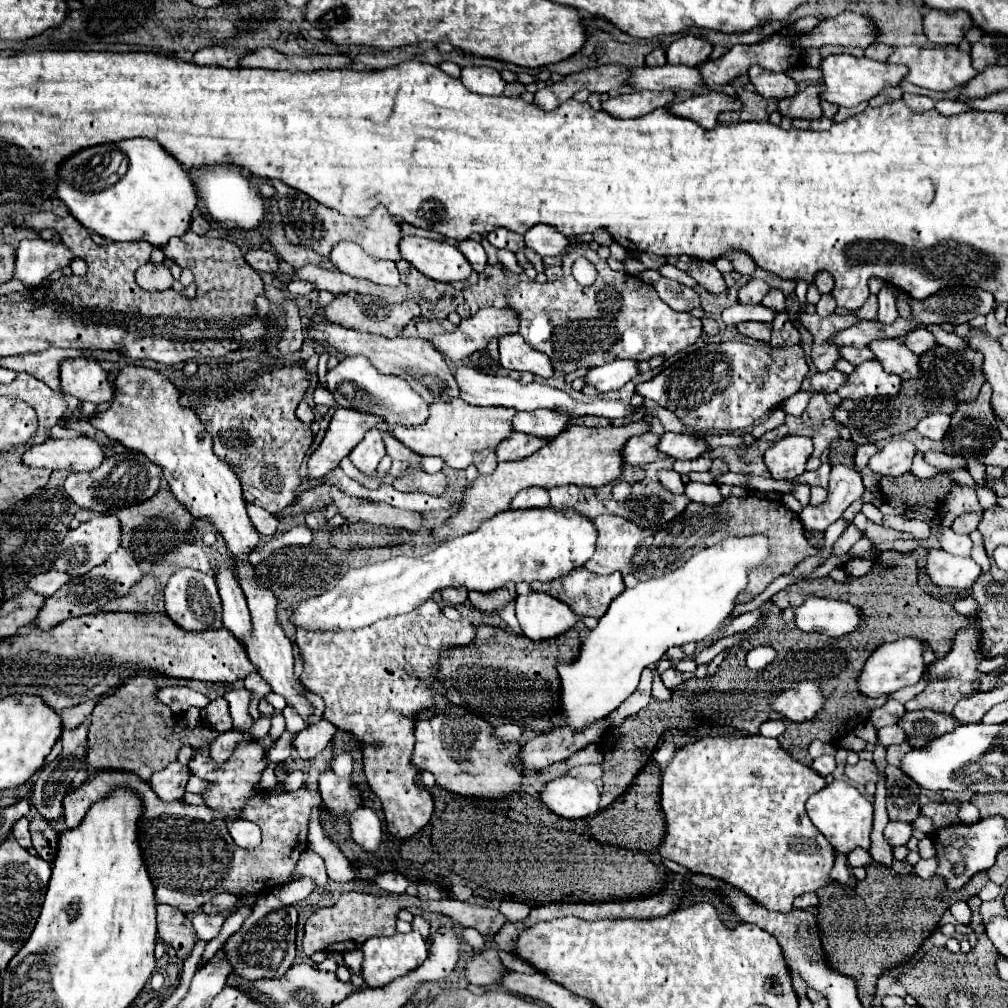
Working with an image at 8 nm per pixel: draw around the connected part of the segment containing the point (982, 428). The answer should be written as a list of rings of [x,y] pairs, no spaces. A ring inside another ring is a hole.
[[[986,382],[982,386],[982,390],[980,390],[980,396],[974,402],[956,406],[956,410],[952,412],[952,424],[948,428],[948,434],[944,436],[946,454],[960,454],[962,458],[966,458],[968,470],[970,470],[970,474],[972,474],[972,478],[974,478],[974,482],[978,486],[984,486],[984,480],[986,480],[984,464],[980,464],[978,458],[984,456],[996,444],[996,440],[1000,438],[1000,432],[998,432],[998,426],[996,426],[996,418],[994,418],[992,406],[990,406],[990,396],[992,396],[992,388]]]

